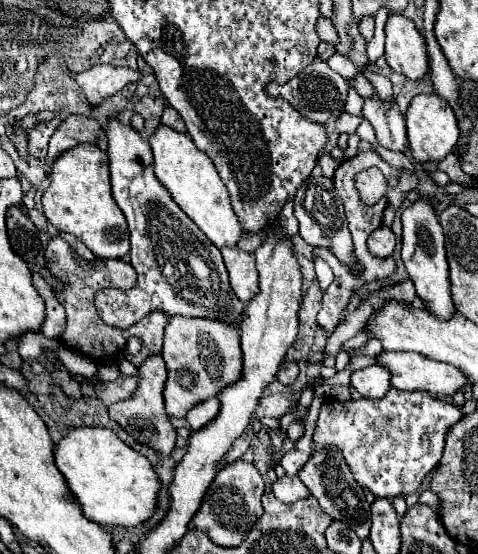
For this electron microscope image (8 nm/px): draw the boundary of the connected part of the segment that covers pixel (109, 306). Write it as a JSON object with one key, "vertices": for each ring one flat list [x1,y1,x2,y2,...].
{"vertices":[[112,118,106,126,108,136,108,158,110,158,110,178,112,178,112,194,120,210,124,212,128,220,130,230,130,264,138,272,138,284,132,290,100,290,96,294,96,308,100,318,114,328,130,328,138,320,142,320,146,314,160,310,170,316,190,316,190,318,212,318,222,320,226,324,238,326,244,318,244,304,238,300,238,296,232,292,228,282,228,272,222,262,222,254,218,248,212,248,208,240,204,240,204,234,180,212,178,204,160,188,160,182,154,176,152,168,152,150,146,140,140,138,140,134,132,126,120,124,116,118]]}

